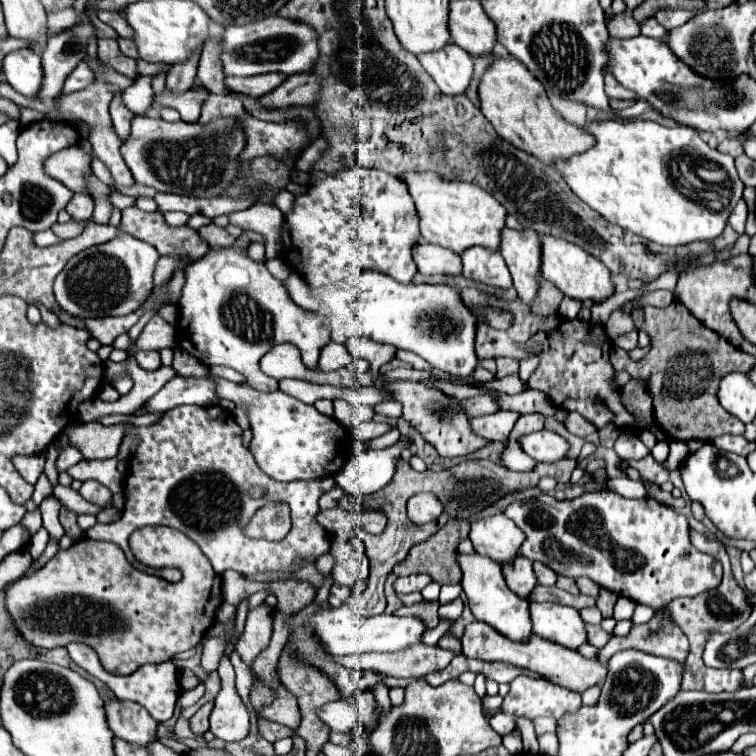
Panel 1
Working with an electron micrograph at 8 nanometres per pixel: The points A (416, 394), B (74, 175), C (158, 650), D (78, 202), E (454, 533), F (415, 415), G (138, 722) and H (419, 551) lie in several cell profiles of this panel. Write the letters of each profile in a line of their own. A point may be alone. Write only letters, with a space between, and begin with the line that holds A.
A F
B
C
D
E H
G

